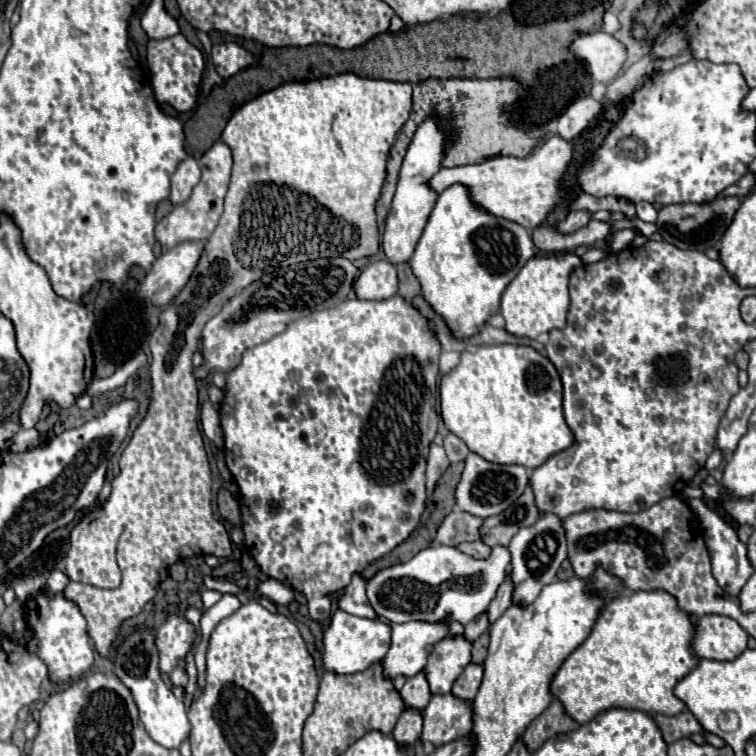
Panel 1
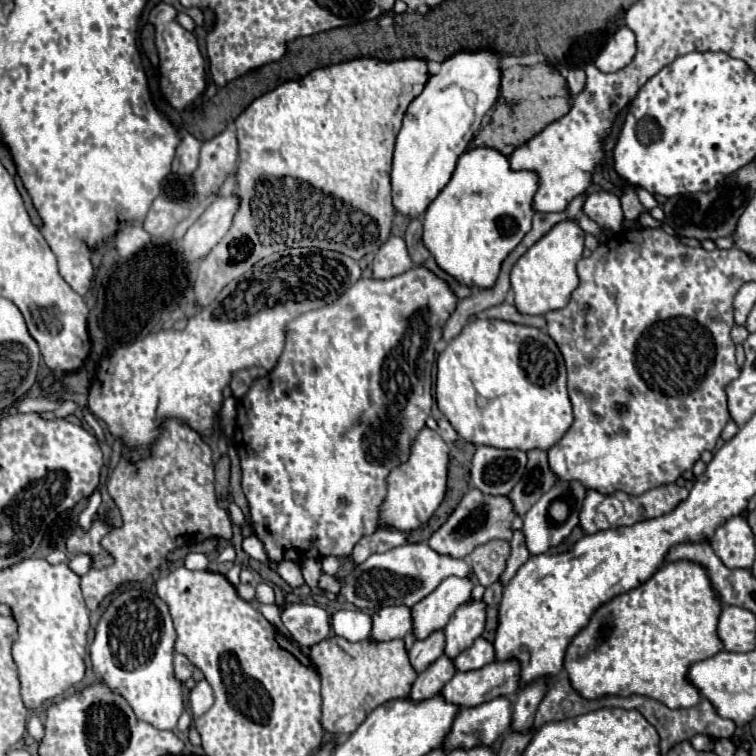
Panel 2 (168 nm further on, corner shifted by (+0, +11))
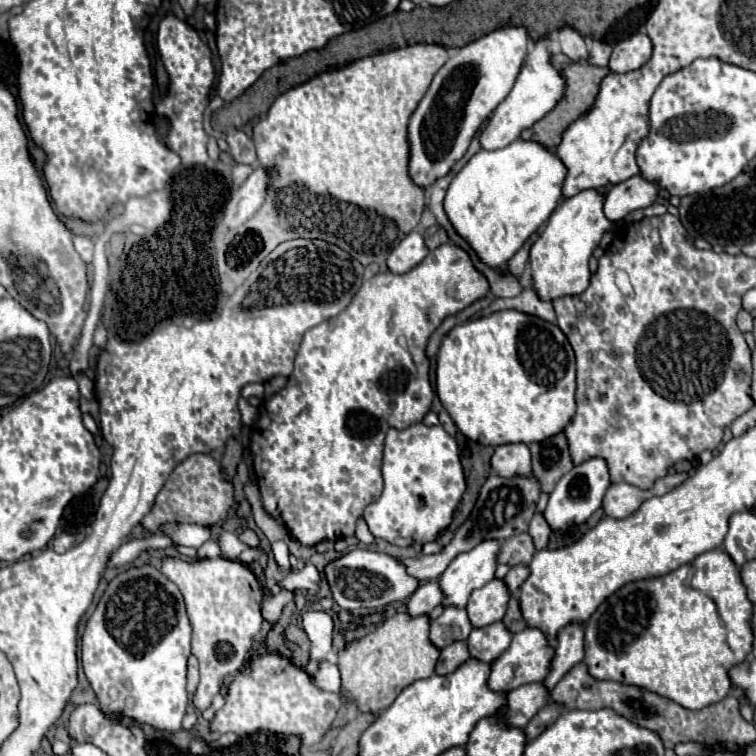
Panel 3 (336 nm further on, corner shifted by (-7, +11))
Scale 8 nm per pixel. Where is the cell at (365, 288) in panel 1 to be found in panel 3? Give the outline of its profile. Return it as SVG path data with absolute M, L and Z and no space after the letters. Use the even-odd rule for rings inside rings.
M410 232L388 256L386 264L388 264L388 270L394 272L394 274L402 274L402 272L408 272L412 270L414 266L418 266L428 254L428 248L424 244L424 238L422 234L418 232Z

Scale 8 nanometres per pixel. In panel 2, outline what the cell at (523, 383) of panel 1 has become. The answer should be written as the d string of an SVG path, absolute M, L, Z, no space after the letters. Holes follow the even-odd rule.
M473 320L437 358L437 406L457 434L479 446L549 450L573 424L565 362L543 330L503 320Z

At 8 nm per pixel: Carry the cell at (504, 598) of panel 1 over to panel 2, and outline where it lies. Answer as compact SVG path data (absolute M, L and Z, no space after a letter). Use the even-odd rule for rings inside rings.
M513 532L513 538L511 538L511 554L509 554L509 560L507 560L507 566L505 566L505 572L501 574L501 584L509 584L509 580L515 576L517 568L521 568L521 564L525 564L525 560L529 558L529 552L525 548L525 542L523 542L523 534L521 532Z

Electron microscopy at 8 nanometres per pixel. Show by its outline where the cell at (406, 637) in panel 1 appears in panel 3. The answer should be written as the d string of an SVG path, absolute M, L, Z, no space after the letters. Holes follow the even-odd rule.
M482 540L472 552L464 552L438 578L444 592L444 606L466 606L472 590L494 578L500 554L500 540Z

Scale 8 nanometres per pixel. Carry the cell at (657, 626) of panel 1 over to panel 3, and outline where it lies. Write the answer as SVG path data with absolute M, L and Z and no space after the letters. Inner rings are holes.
M722 548L708 550L700 556L696 556L692 560L692 564L684 564L678 570L668 572L664 576L628 582L620 590L616 590L610 598L606 598L596 608L596 612L590 616L590 620L586 622L586 664L588 664L588 670L596 680L616 680L616 682L622 682L622 684L634 684L634 686L646 688L650 692L656 692L660 696L666 696L666 698L670 698L670 700L674 700L680 706L690 708L690 710L700 710L704 706L716 704L722 698L726 698L728 692L732 690L728 670L732 666L744 662L746 656L752 652L752 640L754 640L754 636L752 636L752 608L754 608L754 604L748 598L746 586L742 584L742 578L740 578L740 568L734 564L734 560Z

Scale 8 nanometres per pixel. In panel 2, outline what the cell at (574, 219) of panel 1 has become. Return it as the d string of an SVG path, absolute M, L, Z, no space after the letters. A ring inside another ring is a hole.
M609 192L589 194L583 204L583 214L595 220L599 226L605 226L613 232L619 232L621 228L623 212L621 212L621 202L615 194Z

